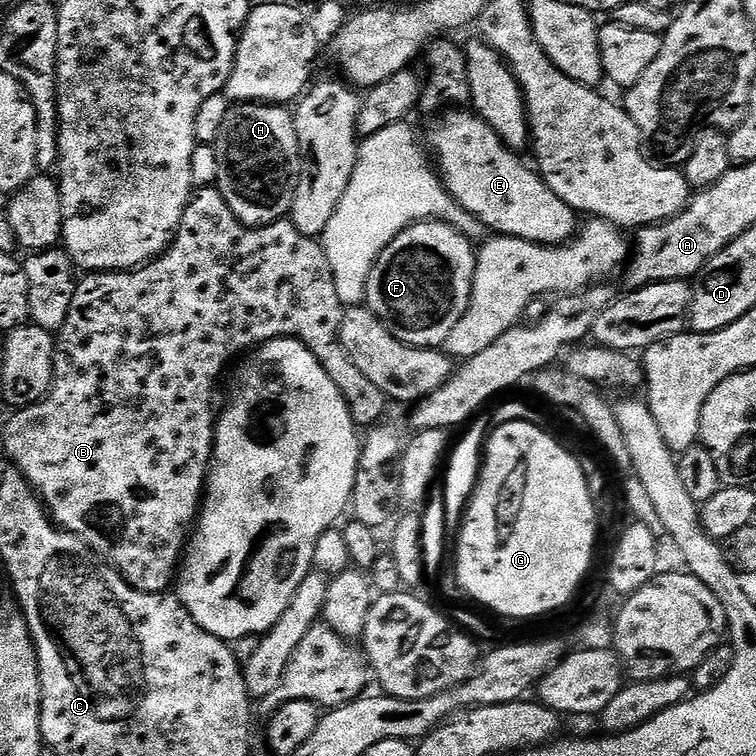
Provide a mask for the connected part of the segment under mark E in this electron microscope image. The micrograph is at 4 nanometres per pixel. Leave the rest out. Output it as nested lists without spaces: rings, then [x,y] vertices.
[[[448,110],[435,120],[426,148],[434,157],[444,189],[485,229],[549,246],[564,244],[576,235],[578,213],[546,186],[535,167],[523,164],[479,114],[472,110]]]

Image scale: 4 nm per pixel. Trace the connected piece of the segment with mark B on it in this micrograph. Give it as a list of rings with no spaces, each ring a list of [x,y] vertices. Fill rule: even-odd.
[[[215,186],[197,188],[192,193],[192,199],[188,201],[188,208],[184,211],[175,240],[162,255],[127,272],[93,272],[85,275],[77,283],[74,302],[70,302],[66,322],[56,336],[56,350],[52,354],[54,362],[52,389],[38,403],[11,413],[12,417],[4,428],[3,455],[7,456],[15,464],[16,469],[28,479],[29,486],[44,501],[49,516],[59,527],[85,540],[100,559],[107,560],[113,568],[123,574],[132,588],[137,588],[140,592],[167,593],[177,579],[190,529],[195,525],[202,507],[202,497],[208,479],[208,465],[212,462],[212,447],[216,441],[218,415],[216,383],[219,382],[224,367],[239,352],[247,353],[249,350],[255,350],[270,340],[281,338],[301,340],[310,350],[310,354],[318,358],[326,374],[330,374],[342,398],[346,398],[346,406],[350,410],[352,421],[357,426],[368,430],[385,419],[384,411],[390,407],[388,396],[382,394],[382,390],[378,390],[378,386],[374,386],[374,382],[370,382],[370,378],[366,378],[366,374],[362,374],[362,370],[358,370],[354,362],[350,362],[350,354],[346,354],[342,346],[340,323],[343,317],[344,308],[338,298],[338,290],[334,290],[334,274],[324,253],[324,245],[319,239],[302,234],[288,218],[276,220],[264,228],[247,228],[232,213],[230,206],[222,198],[219,188]]]

